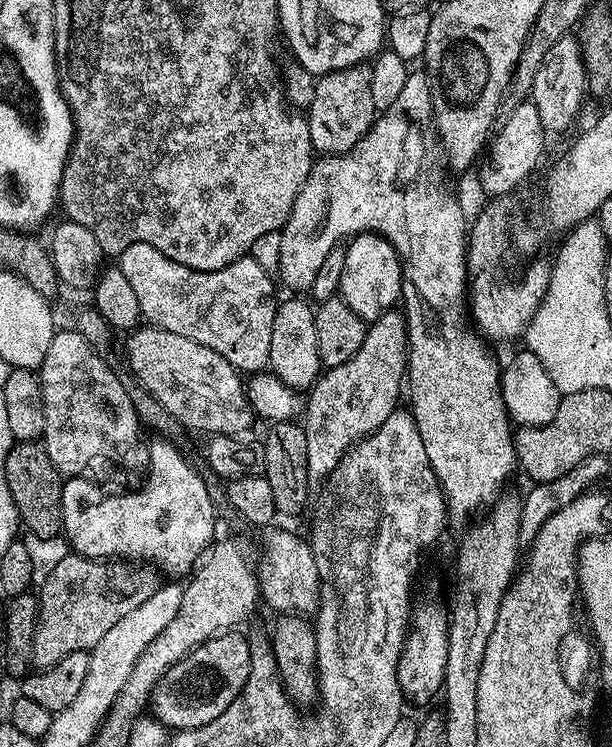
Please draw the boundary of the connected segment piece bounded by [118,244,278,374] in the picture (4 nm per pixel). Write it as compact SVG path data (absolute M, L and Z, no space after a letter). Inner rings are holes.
M131 244L120 252L118 267L122 274L126 274L126 279L130 281L130 287L138 298L141 317L151 327L170 330L170 334L182 334L182 338L194 338L194 342L210 346L210 350L218 350L218 354L222 354L222 358L226 358L226 362L233 364L241 374L255 374L268 368L270 329L274 326L278 303L277 285L273 277L266 270L262 270L258 262L252 260L251 255L235 260L222 270L196 272L193 268L166 258L166 254L154 250L154 246Z

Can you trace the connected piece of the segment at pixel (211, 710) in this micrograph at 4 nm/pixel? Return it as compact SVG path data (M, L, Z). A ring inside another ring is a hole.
M239 631L222 632L202 642L186 658L182 658L152 688L151 715L165 728L197 728L214 722L230 702L240 697L250 674L249 641L239 636Z

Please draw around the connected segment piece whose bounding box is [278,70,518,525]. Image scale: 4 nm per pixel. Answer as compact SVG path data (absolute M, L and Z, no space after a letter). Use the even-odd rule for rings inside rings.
M412 70L394 106L383 109L377 115L370 131L349 152L340 156L321 155L313 163L302 190L298 190L298 198L294 198L290 218L279 231L278 280L281 280L281 285L284 283L286 287L293 288L296 291L293 293L307 293L322 262L330 250L344 240L343 236L351 238L375 232L392 243L400 259L402 288L406 293L402 300L404 323L408 326L406 396L412 399L412 419L424 443L426 458L444 493L451 523L453 520L456 524L467 525L505 491L504 483L512 471L517 471L518 465L514 425L508 418L500 393L501 361L496 361L487 343L481 342L475 335L468 336L460 321L460 311L466 308L466 283L470 278L466 265L470 224L467 219L464 221L464 208L456 201L444 172L446 161L436 135L436 124L432 120L428 77L423 71Z

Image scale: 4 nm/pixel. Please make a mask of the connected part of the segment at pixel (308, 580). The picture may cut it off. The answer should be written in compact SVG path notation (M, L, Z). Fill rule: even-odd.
M273 527L264 536L264 553L256 564L256 578L260 582L263 603L268 603L276 614L295 614L311 617L320 606L320 579L318 562L314 562L312 545L307 539L299 540L292 532Z

